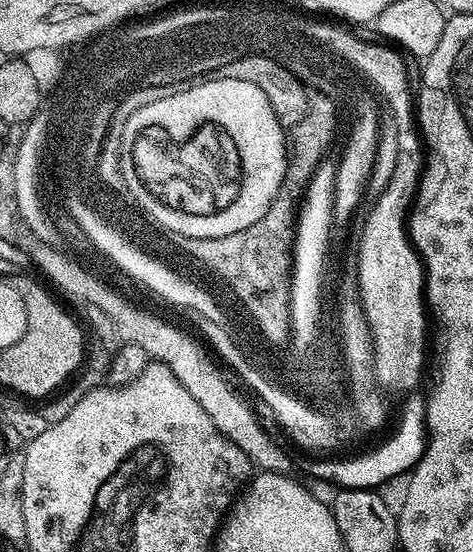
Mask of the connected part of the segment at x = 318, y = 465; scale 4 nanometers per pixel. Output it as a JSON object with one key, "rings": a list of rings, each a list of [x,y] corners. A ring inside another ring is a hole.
{"rings":[[[410,395],[404,401],[405,409],[401,412],[401,425],[394,430],[393,436],[389,436],[378,448],[365,452],[362,456],[353,456],[350,460],[323,460],[327,458],[315,458],[309,464],[307,470],[309,476],[318,476],[321,480],[327,480],[341,488],[368,488],[376,489],[377,484],[389,480],[392,476],[404,477],[412,470],[417,461],[425,453],[427,447],[427,429],[425,426],[425,405],[426,401]]]}

